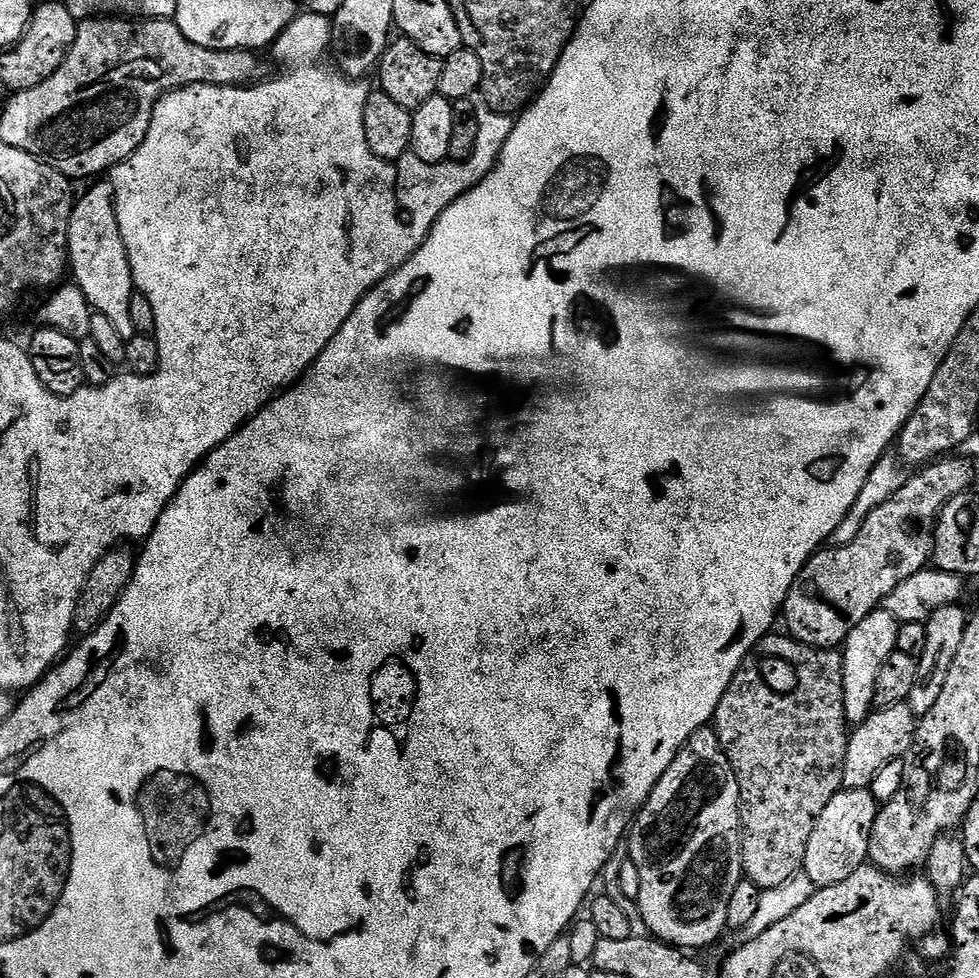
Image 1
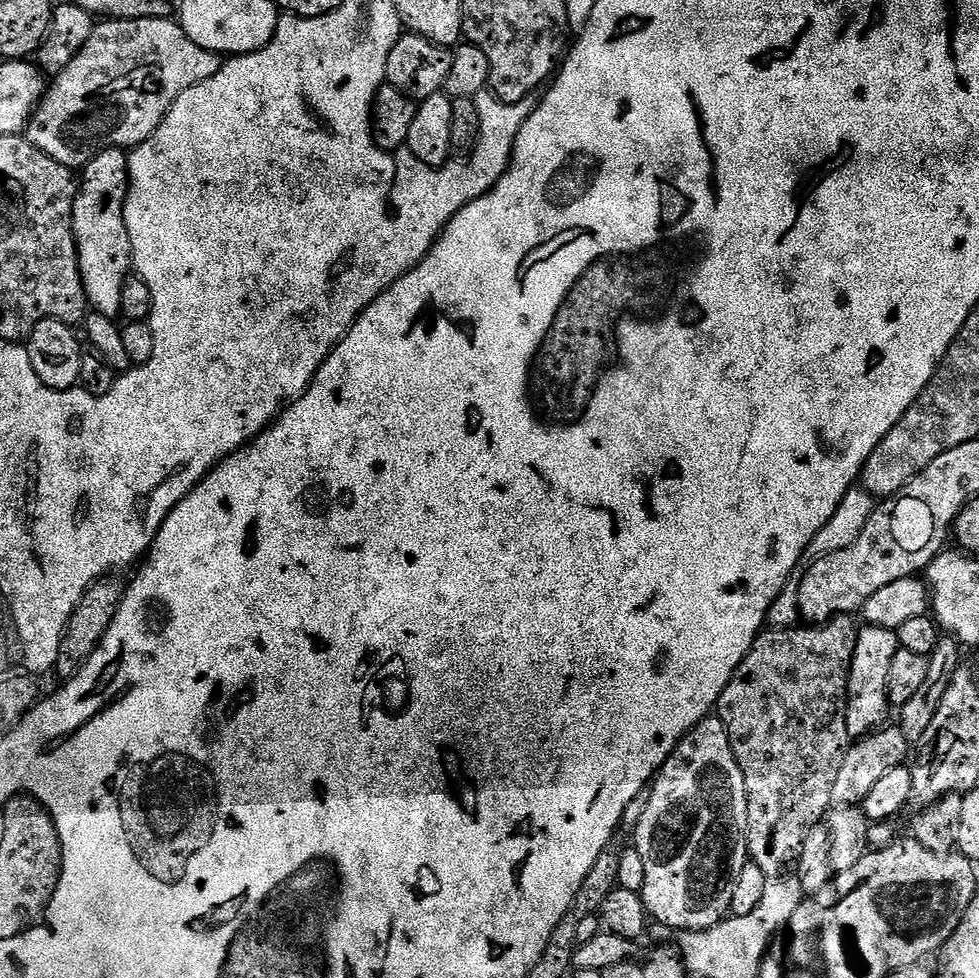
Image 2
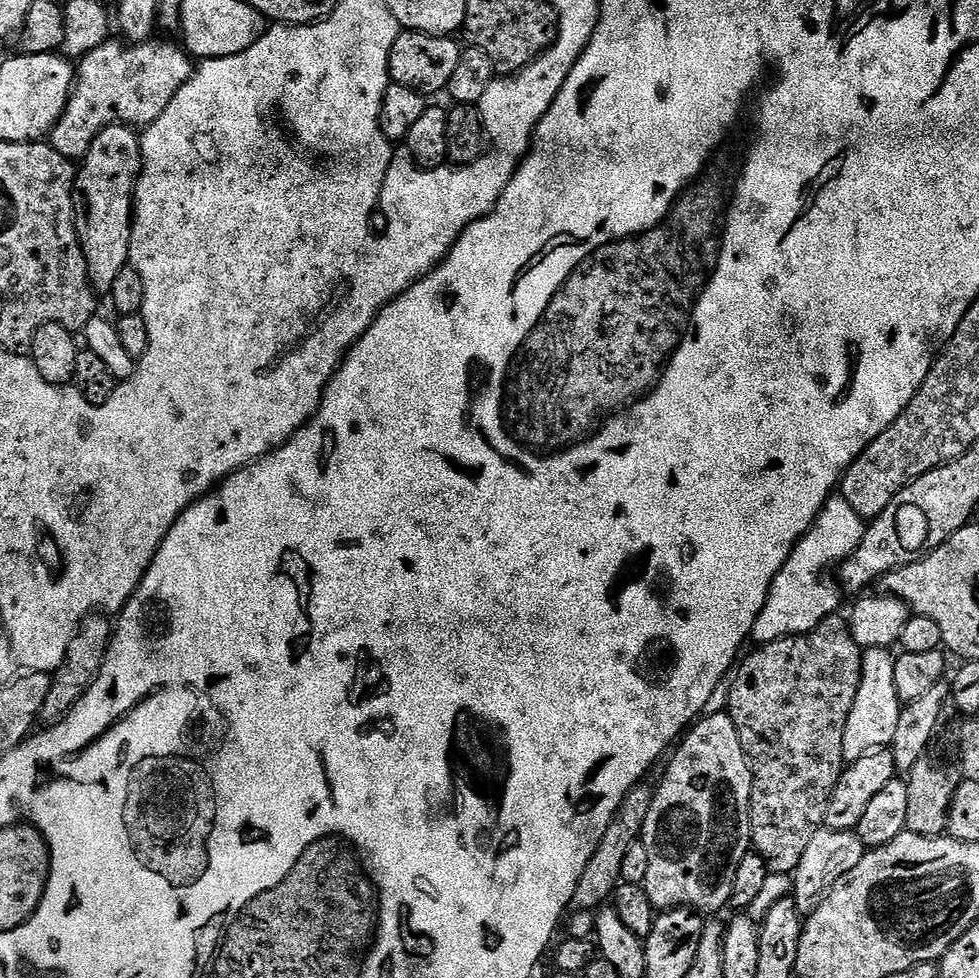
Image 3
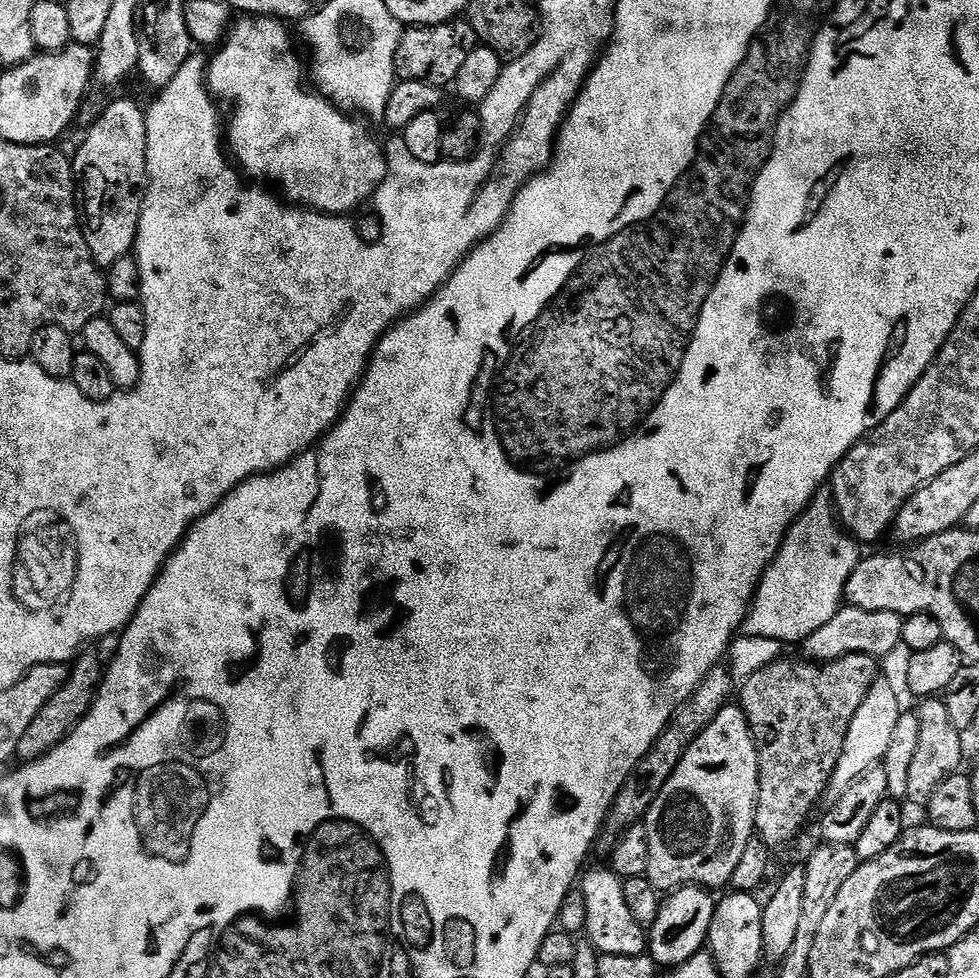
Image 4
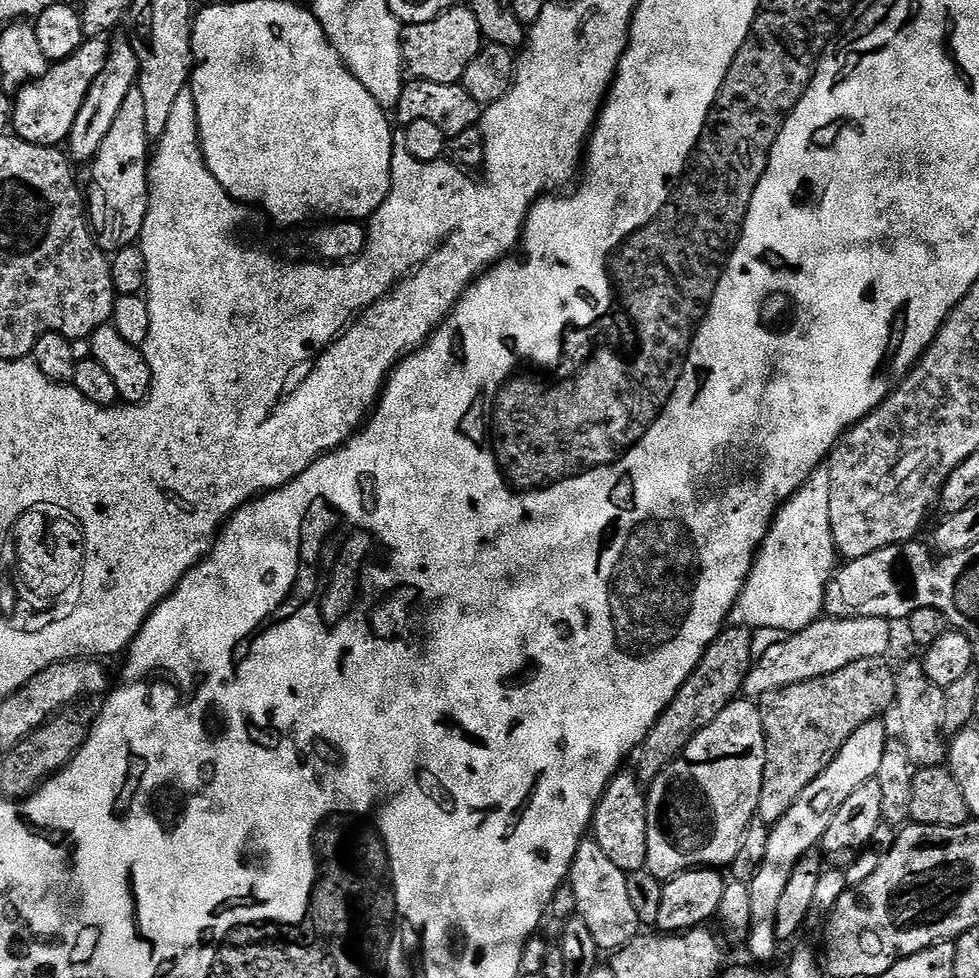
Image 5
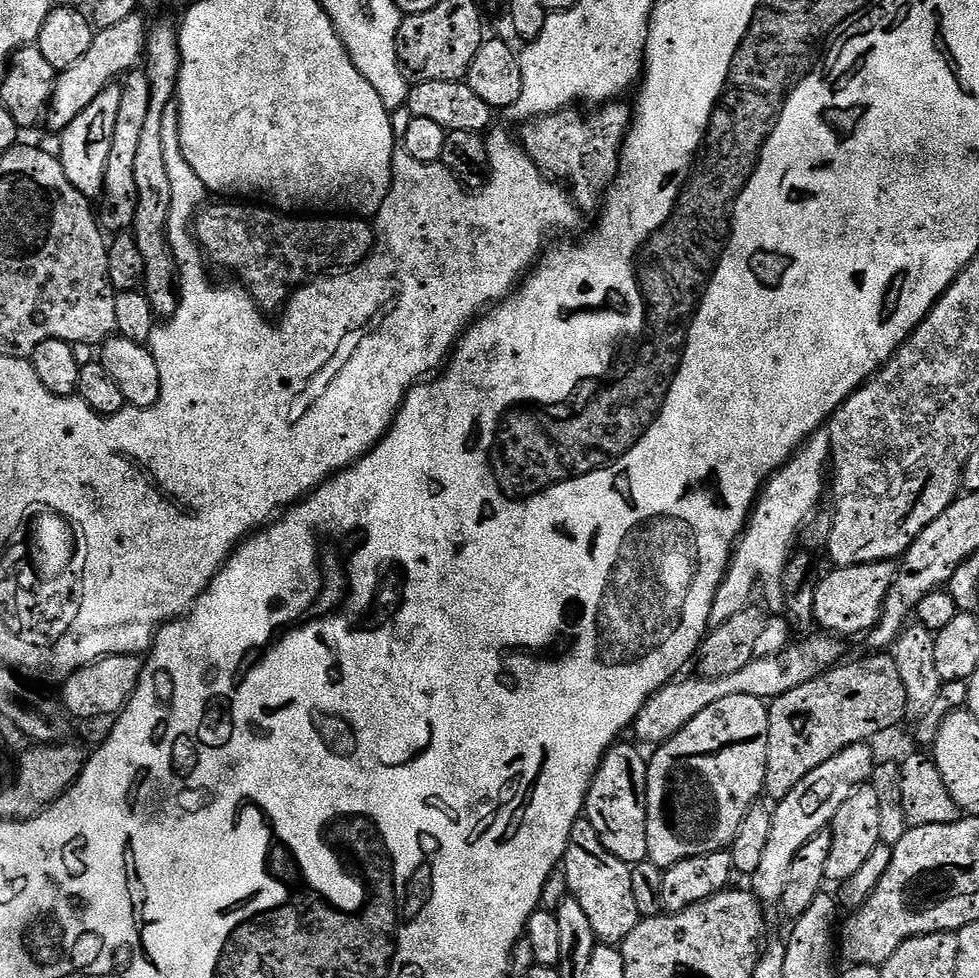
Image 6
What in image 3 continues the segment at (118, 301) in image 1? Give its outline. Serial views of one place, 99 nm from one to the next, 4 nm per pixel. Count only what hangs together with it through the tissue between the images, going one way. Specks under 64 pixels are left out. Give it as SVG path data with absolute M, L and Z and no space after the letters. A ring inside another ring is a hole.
M127 124L106 126L94 138L78 168L76 229L80 235L90 282L100 294L111 293L118 274L130 264L128 255L132 237L132 210L136 199L136 181L142 171L140 142L137 129Z

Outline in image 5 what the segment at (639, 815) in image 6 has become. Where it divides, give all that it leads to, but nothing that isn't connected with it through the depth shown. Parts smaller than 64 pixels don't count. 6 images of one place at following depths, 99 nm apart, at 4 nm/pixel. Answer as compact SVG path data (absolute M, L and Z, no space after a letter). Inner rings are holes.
M621 770L608 784L596 803L590 832L618 870L627 873L645 871L648 862L648 798L635 771Z

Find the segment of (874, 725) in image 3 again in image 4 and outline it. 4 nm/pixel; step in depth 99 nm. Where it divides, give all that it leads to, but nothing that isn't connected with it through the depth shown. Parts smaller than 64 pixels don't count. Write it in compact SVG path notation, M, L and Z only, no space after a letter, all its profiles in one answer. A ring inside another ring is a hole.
M878 678L870 686L870 694L866 694L866 702L858 706L858 714L854 714L854 722L850 722L850 730L846 730L846 742L842 742L842 754L838 754L838 766L834 766L834 774L828 783L826 793L829 801L837 800L866 770L877 767L883 761L886 750L890 746L890 737L894 735L894 725L902 715L900 696L890 681Z

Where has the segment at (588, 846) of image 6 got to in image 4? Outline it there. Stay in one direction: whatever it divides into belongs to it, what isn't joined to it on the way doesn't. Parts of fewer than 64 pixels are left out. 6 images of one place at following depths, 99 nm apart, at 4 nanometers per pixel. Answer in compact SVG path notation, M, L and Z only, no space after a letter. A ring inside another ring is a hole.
M611 867L590 868L583 873L578 884L578 891L586 898L584 932L587 943L591 944L600 954L645 955L648 937L645 928L638 926L638 922L634 922L634 917L626 906L626 898L622 898L624 880L617 876Z

